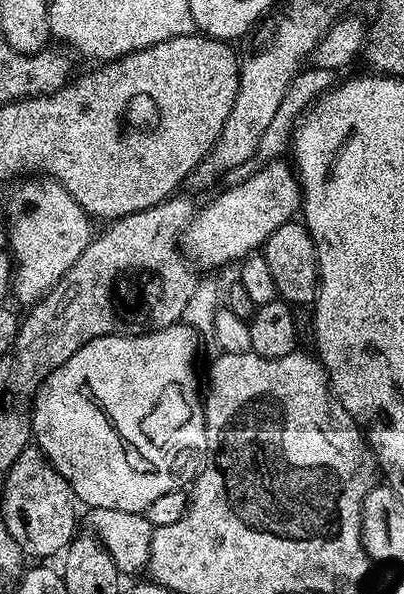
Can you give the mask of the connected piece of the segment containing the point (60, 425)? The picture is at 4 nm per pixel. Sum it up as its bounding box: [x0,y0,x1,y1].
[31,323,207,514]

